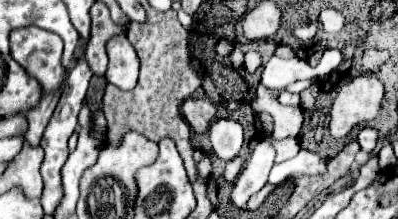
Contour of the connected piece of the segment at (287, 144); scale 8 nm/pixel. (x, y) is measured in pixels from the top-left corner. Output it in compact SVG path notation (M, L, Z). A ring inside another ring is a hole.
M272 134L267 135L264 140L273 141L274 148L277 148L276 159L284 159L284 157L294 157L299 152L299 142L297 138L286 138L276 141L272 138Z

